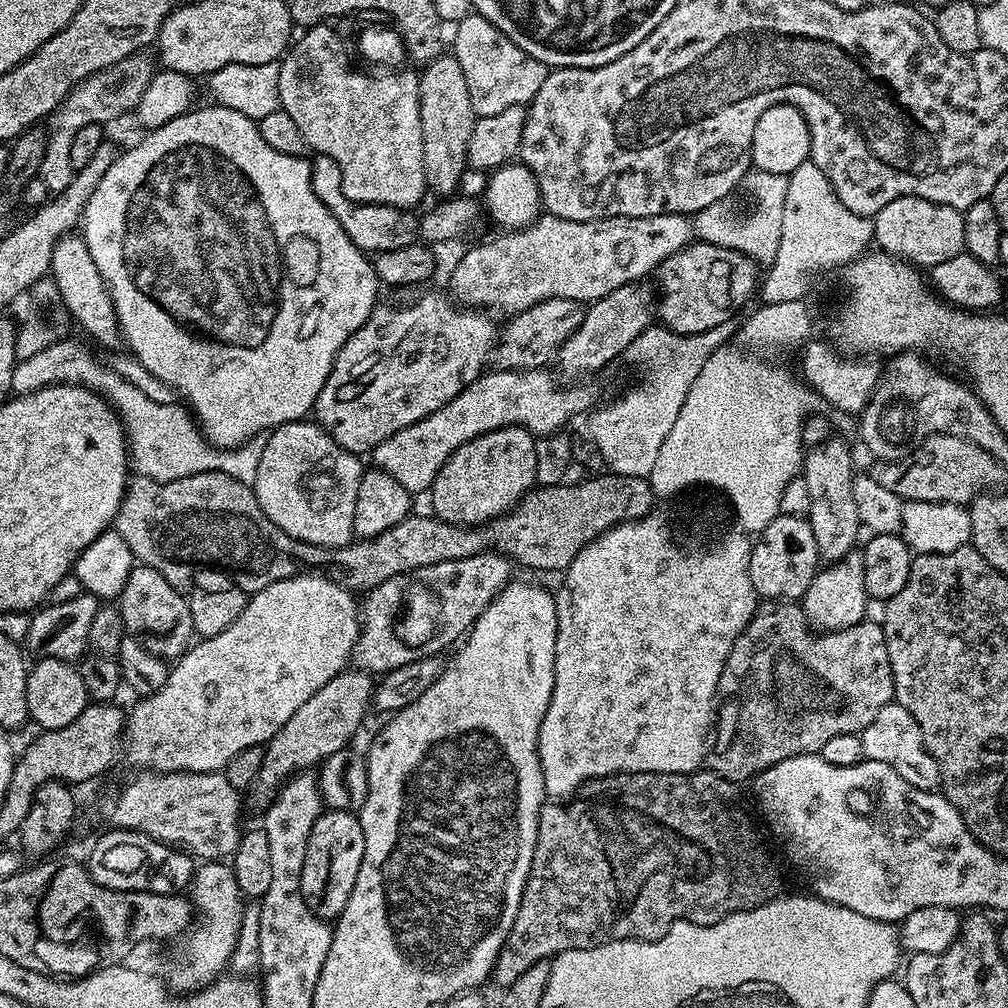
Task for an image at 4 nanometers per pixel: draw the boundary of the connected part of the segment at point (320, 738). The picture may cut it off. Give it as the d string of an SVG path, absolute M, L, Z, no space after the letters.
M345 670L338 673L322 690L298 706L294 715L287 720L286 726L270 738L264 748L262 770L258 770L256 783L250 789L250 797L259 806L271 804L280 785L293 774L312 770L330 754L338 754L338 750L349 747L353 743L352 735L360 728L364 715L373 707L374 680L363 670Z

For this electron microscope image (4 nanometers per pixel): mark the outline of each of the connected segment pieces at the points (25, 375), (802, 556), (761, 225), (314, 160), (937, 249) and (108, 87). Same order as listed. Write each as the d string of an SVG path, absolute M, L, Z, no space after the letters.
M57 339L56 343L38 354L33 354L31 358L17 360L12 392L17 396L25 396L52 384L70 383L99 390L104 399L115 408L120 423L124 426L124 434L128 437L131 467L139 475L165 484L171 480L186 478L190 474L224 472L249 486L254 482L258 458L262 458L264 449L263 439L253 438L247 444L241 444L239 448L231 450L212 447L200 431L195 415L183 403L163 405L152 402L138 387L124 381L112 370L104 372L103 366L92 360L90 353L76 352L76 344L72 340Z
M778 515L755 537L750 554L750 582L757 597L765 601L800 602L816 577L819 560L814 530L810 530L807 519Z
M759 170L753 171L752 176L752 212L739 212L736 208L727 208L727 203L711 204L698 210L692 217L692 235L701 244L714 246L748 246L744 244L770 244L776 246L781 241L782 213L785 208L788 176L770 174Z
M316 154L311 157L310 163L314 194L320 199L322 206L330 210L338 226L346 230L350 242L354 242L354 246L358 246L360 252L379 254L390 250L402 250L417 243L420 221L415 211L385 204L356 204L350 198L346 198L346 190L342 190L342 174L334 158Z
M917 196L894 198L894 202L876 212L873 234L875 247L879 251L907 260L921 269L931 270L938 262L947 262L964 251L964 213L954 206L930 202Z
M137 54L119 60L111 68L95 72L69 90L67 98L56 107L50 117L52 125L46 128L48 145L38 175L42 182L46 182L49 193L66 190L66 186L70 186L70 182L76 177L76 169L70 166L70 145L74 142L74 134L78 134L82 126L108 126L111 120L118 119L123 112L131 113L138 106L153 75L154 67L152 68L151 62L144 54Z

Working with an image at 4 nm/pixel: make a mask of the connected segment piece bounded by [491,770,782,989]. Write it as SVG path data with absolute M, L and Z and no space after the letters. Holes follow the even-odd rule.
M697 770L695 772L683 772L682 774L670 774L669 772L616 772L612 776L597 776L588 781L587 784L580 785L574 795L567 802L546 802L540 808L538 818L538 838L534 846L534 858L532 859L532 869L528 875L526 886L522 890L522 902L518 906L518 914L514 918L514 926L498 954L496 964L492 967L491 979L500 983L501 989L510 987L530 966L534 966L543 960L551 961L558 952L566 950L582 950L583 948L597 948L599 944L609 944L615 940L661 940L673 924L677 922L687 922L689 924L717 924L731 916L733 912L748 912L752 908L757 908L767 904L770 900L775 900L781 895L780 876L776 873L776 868L772 865L772 860L768 857L768 852L764 849L764 844L760 841L760 836L756 833L756 828L752 825L752 820L748 817L748 812L744 809L744 804L740 801L740 792L733 781L722 778L717 772L711 770ZM614 880L612 884L608 882L608 888L614 886L616 890L622 886L626 888L628 902L608 902L604 904L604 910L592 910L582 904L582 896L578 896L578 886L592 884L592 882L606 882Z

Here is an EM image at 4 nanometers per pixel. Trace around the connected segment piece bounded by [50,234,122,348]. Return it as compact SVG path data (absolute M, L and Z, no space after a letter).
M69 234L63 236L54 246L52 255L52 266L50 269L50 279L56 286L56 296L64 303L64 308L76 319L76 324L93 340L96 344L101 344L104 348L121 347L122 337L120 335L120 323L116 317L116 311L112 305L112 296L108 293L108 287L104 285L104 279L100 277L98 265L94 263L94 258L90 258L90 246L86 246L83 235Z

